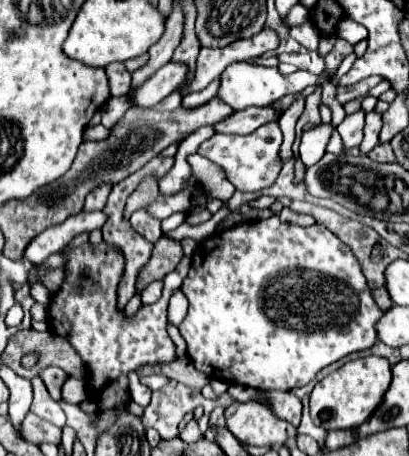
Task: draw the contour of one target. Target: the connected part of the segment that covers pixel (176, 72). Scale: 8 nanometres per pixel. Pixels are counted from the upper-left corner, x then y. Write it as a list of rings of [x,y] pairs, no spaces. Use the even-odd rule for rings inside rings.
[[[169,61],[139,89],[131,91],[131,101],[133,105],[139,107],[155,107],[169,93],[177,91],[187,81],[187,77],[189,77],[189,69],[185,63]]]

